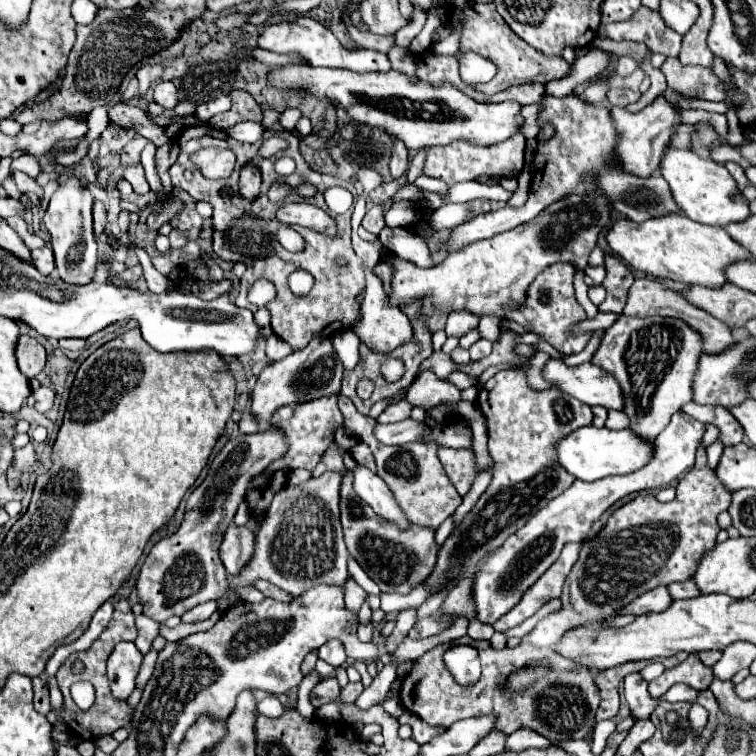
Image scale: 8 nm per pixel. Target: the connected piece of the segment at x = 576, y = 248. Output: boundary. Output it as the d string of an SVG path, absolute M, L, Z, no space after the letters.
M568 195L550 207L542 211L538 217L534 217L530 223L522 223L506 233L498 233L490 239L470 243L464 249L452 253L446 257L444 263L432 269L416 267L414 263L400 259L396 253L388 251L386 247L380 249L380 259L390 263L392 267L392 289L388 293L388 303L402 307L416 299L430 297L436 311L452 313L452 311L470 311L474 315L498 315L500 319L500 337L494 343L492 353L486 359L480 359L478 363L472 361L468 365L468 375L478 377L482 371L486 371L492 365L508 363L510 369L522 369L526 373L526 381L534 389L546 389L550 387L542 379L542 367L546 355L542 355L542 363L528 363L524 361L514 349L516 349L516 337L518 333L510 331L508 327L508 311L518 311L518 305L526 301L526 287L548 267L558 261L568 261L576 269L584 271L588 267L588 257L592 249L596 247L598 233L604 225L608 225L610 219L610 205L604 197L590 197L590 195Z

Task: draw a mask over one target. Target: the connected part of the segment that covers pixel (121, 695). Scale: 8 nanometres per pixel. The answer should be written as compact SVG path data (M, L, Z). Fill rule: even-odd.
M118 643L108 659L108 681L114 699L126 701L134 691L134 679L142 663L142 653L134 643Z

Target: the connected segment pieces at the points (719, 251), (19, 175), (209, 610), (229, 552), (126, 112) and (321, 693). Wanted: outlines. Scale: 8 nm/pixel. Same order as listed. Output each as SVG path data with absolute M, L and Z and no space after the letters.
M670 213L670 215L660 215L656 219L648 219L644 223L634 223L630 219L616 219L614 225L608 229L606 235L608 247L622 257L632 269L636 271L644 271L650 273L654 277L664 277L664 279L672 279L672 281L680 281L680 283L696 283L696 285L706 285L706 287L716 287L726 283L724 277L724 267L740 261L740 259L750 259L748 251L742 249L736 241L732 241L732 237L722 229L722 227L706 227L702 223L694 223L692 219L688 219L682 213Z
M14 171L14 183L18 185L18 189L26 195L26 193L34 193L37 195L40 201L42 201L44 196L43 188L36 183L36 179L32 179L30 175L26 175L26 173L22 173L22 171Z
M208 601L208 603L204 603L204 605L198 605L198 607L190 609L190 611L186 611L186 613L182 615L182 621L188 621L188 623L204 621L204 619L208 619L216 609L218 609L218 601Z
M230 525L220 545L220 559L230 575L236 575L252 557L254 533L252 529Z
M118 103L110 107L110 121L126 131L134 131L150 139L154 145L162 146L171 140L165 134L165 128L159 127L146 115L144 109L128 103Z
M330 677L330 679L320 681L320 683L314 687L314 691L312 691L312 695L310 695L310 701L312 701L312 705L318 709L320 705L324 705L324 703L328 703L328 701L338 699L338 693L340 693L338 681Z

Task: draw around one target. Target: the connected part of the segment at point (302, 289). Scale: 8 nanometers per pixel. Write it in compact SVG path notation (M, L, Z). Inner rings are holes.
M298 269L288 277L288 285L294 295L306 295L314 287L314 277L312 277L312 273Z

